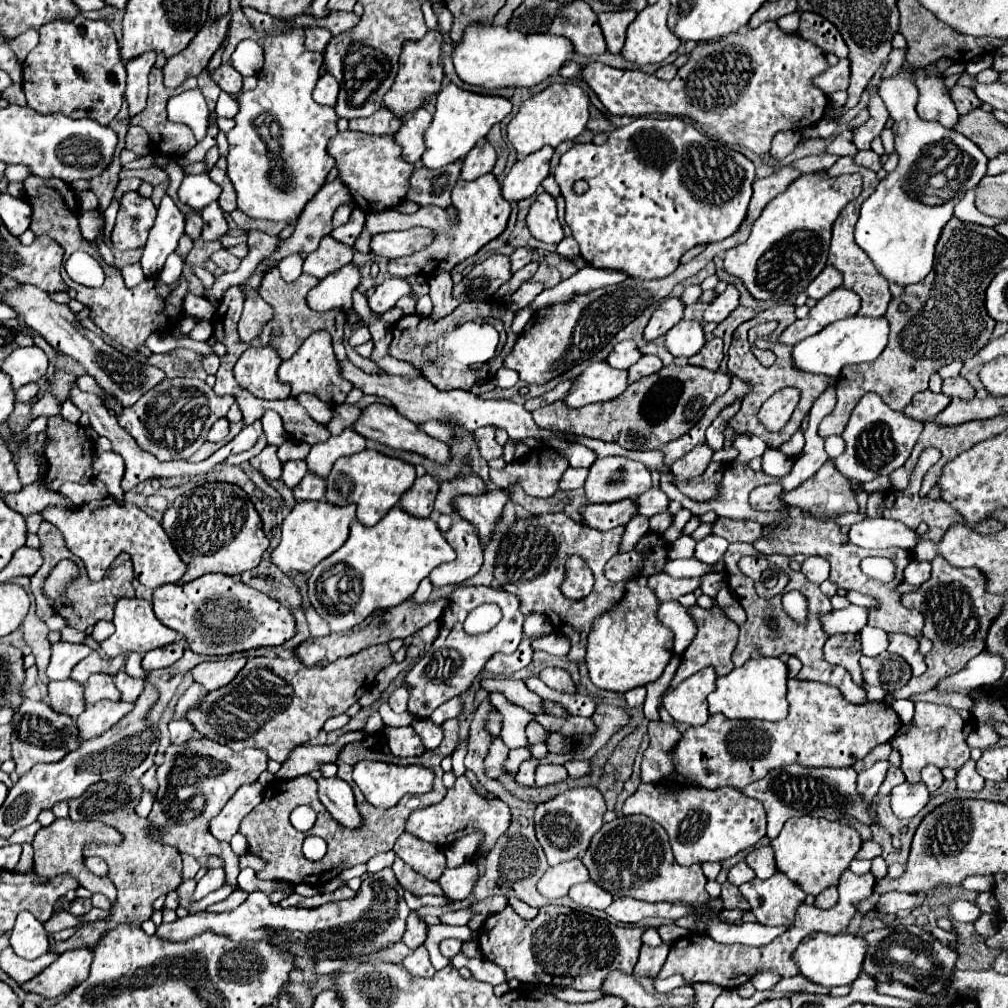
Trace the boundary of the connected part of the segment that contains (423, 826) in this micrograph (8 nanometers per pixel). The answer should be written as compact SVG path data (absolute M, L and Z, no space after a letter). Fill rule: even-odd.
M460 775L456 779L454 787L448 789L446 797L440 803L430 805L430 807L422 807L422 809L416 809L416 811L410 813L405 824L405 832L412 833L412 835L416 835L416 837L420 837L428 843L434 843L438 847L448 847L454 841L458 841L462 835L468 835L472 831L480 831L482 841L480 841L476 853L486 857L488 851L496 845L498 837L506 833L510 823L512 823L512 813L510 813L510 807L504 801L500 801L498 797L488 799L488 797L480 795L470 785L466 775Z

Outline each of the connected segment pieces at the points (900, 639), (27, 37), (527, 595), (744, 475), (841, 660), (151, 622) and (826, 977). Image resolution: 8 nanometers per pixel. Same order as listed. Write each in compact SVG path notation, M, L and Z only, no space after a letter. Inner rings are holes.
M892 633L888 651L902 655L908 661L908 665L912 667L912 675L918 677L918 675L922 675L926 671L924 657L918 653L918 641L914 637L904 635L904 633Z
M28 29L26 33L22 33L22 35L18 35L18 37L14 37L14 39L8 41L8 45L16 51L16 55L18 55L20 61L26 59L26 55L32 51L32 47L36 43L38 43L38 31L36 29Z
M554 513L554 515L540 515L534 519L520 519L510 529L508 537L504 537L502 541L502 549L498 551L498 561L494 569L496 585L500 585L508 593L514 593L520 599L520 609L524 615L540 611L552 621L556 631L570 641L570 651L566 655L568 661L584 663L592 623L608 609L618 605L620 597L624 597L624 589L618 587L618 583L612 583L604 577L604 565L608 563L610 557L618 553L624 531L626 531L624 525L608 531L590 529L584 523L572 521L564 513ZM570 555L582 557L594 573L594 589L590 591L588 597L578 601L564 597L560 591L560 585L566 579L564 565Z
M737 461L729 464L723 474L723 478L720 485L720 495L717 499L706 501L703 503L698 503L698 501L692 501L688 499L686 495L682 495L668 479L660 479L660 489L668 495L668 499L674 499L678 501L681 506L685 509L690 509L693 515L703 515L709 511L713 511L718 515L718 517L734 517L734 519L752 519L752 521L758 521L758 523L772 523L772 521L780 521L782 517L788 515L790 509L788 506L783 506L779 511L775 512L766 512L766 511L756 511L752 509L749 504L748 498L750 492L758 485L765 484L765 478L771 478L769 475L766 475L764 472L755 472L750 469L748 465L742 465ZM764 475L764 478L763 476Z
M858 633L832 635L824 645L824 659L832 665L842 665L852 675L852 681L858 687L864 685L860 663L858 663L860 657L862 657L862 651L860 651L860 635Z
M122 597L116 601L114 605L114 619L112 619L116 631L100 643L100 647L104 649L104 653L108 657L116 657L120 653L126 653L126 651L138 651L138 653L146 653L150 649L156 649L156 647L164 647L164 645L170 645L176 641L178 633L168 629L166 625L162 625L154 611L152 611L152 605L144 599L128 599L128 597Z
M814 933L798 945L798 949L794 951L794 959L800 967L800 973L804 977L808 977L810 981L814 981L814 983L820 983L820 985L826 985L826 987L852 985L858 979L860 971L862 971L866 949L868 949L866 939L858 937L858 935L850 935L850 933L842 933L842 935Z

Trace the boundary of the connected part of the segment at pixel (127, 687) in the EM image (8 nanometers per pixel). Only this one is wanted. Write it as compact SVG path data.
M120 671L116 675L116 687L122 691L122 701L136 701L138 695L144 691L144 679L130 677L128 673Z

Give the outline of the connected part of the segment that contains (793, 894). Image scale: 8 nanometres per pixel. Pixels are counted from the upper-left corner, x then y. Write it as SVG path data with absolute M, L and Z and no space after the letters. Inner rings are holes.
M776 871L770 879L758 879L740 885L740 893L748 899L758 923L792 927L796 919L796 907L806 899L802 887L796 887L782 871Z

